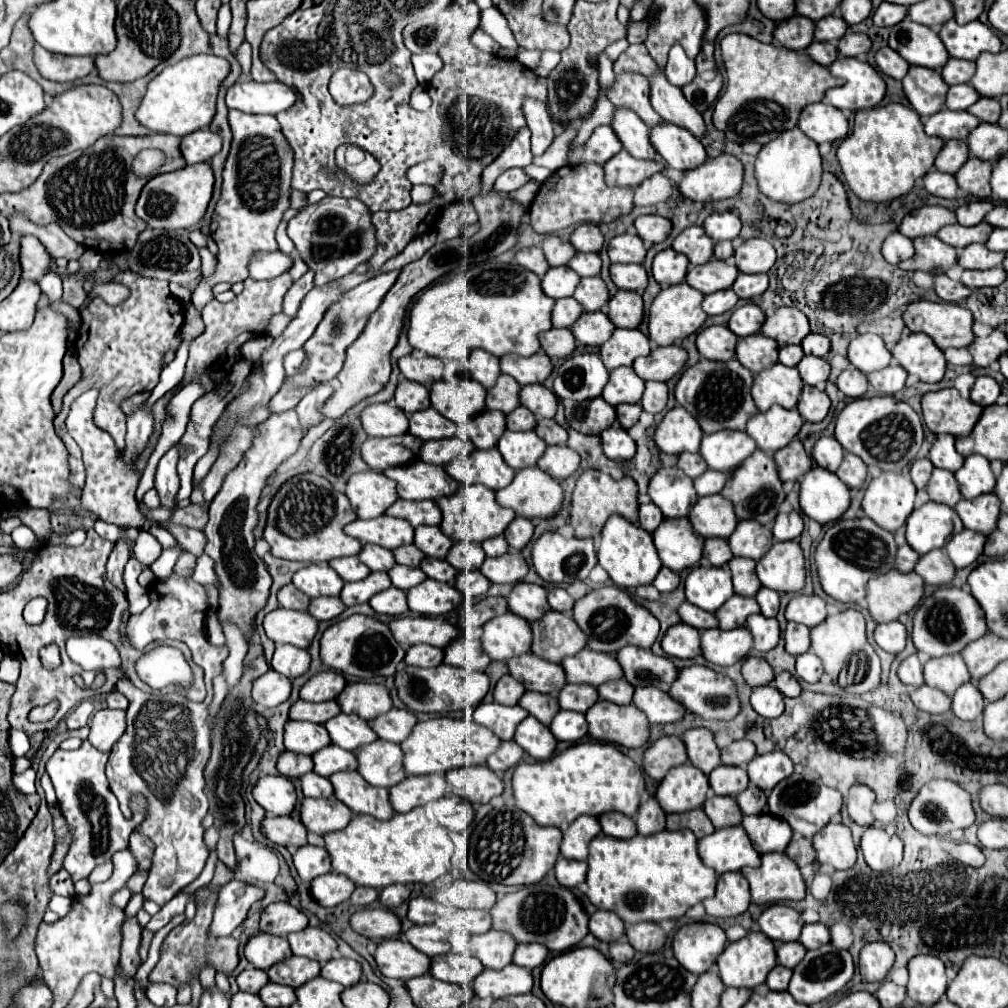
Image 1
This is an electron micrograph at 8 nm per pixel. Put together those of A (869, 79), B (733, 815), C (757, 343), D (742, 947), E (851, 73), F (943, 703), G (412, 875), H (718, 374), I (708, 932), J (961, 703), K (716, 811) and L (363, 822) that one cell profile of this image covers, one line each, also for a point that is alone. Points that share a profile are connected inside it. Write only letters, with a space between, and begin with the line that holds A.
A E
B K
C
D
F
G L
H
I
J

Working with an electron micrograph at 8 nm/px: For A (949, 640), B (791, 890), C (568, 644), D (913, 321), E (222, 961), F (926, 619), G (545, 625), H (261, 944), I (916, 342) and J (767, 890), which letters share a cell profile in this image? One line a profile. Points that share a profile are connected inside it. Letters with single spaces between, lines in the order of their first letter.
A F
B J
C G
D
E
H
I

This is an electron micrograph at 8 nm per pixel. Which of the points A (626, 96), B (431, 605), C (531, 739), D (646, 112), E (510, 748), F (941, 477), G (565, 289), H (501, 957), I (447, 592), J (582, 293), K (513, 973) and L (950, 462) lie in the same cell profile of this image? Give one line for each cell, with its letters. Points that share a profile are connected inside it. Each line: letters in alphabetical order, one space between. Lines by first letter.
A D
B I
C
E
F
G
H
J
K
L

